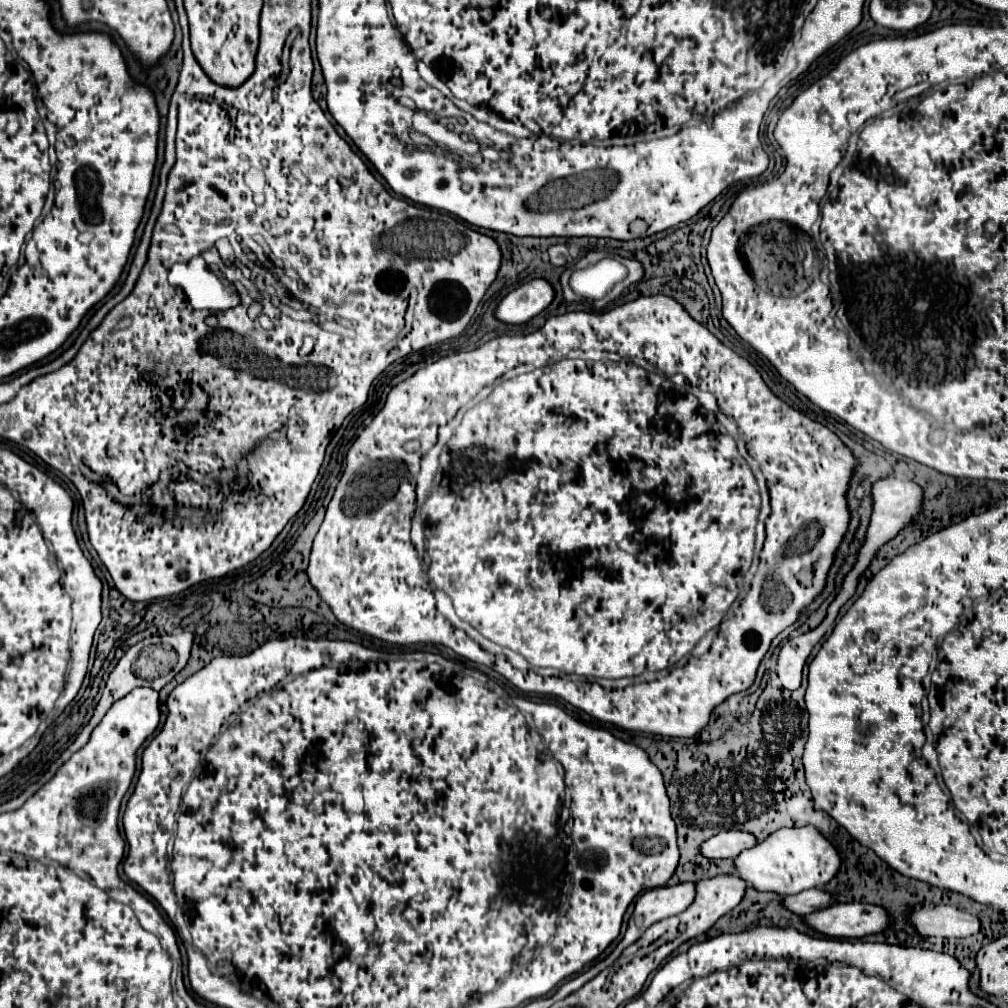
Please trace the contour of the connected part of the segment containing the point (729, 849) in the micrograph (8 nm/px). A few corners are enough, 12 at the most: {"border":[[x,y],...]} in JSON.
{"border":[[726,830],[702,844],[706,858],[734,858],[756,846],[750,832]]}

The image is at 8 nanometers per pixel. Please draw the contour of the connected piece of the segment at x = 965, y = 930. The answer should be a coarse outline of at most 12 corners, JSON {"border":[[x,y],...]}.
{"border":[[920,906],[910,922],[922,936],[966,938],[974,914],[954,906]]}

